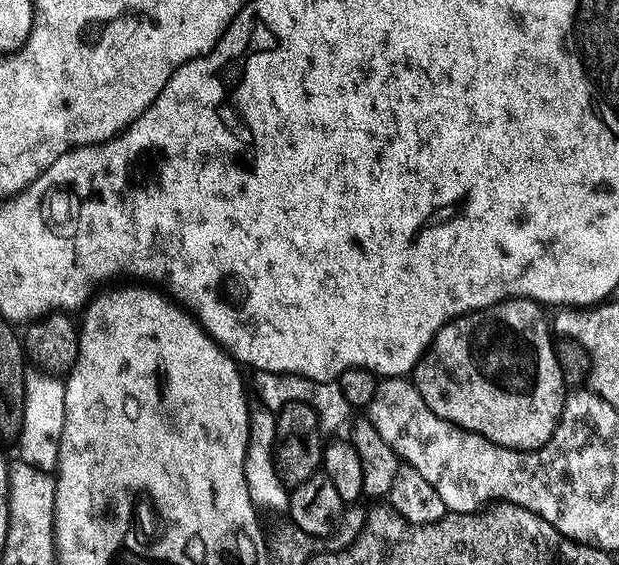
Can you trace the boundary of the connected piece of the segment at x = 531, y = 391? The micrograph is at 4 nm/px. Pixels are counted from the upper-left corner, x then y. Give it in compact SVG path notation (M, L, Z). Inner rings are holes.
M512 298L510 300L502 300L499 304L494 304L488 308L479 308L476 312L466 312L464 316L457 316L449 321L445 326L441 326L441 330L433 338L433 342L428 346L426 352L415 364L413 373L413 383L415 389L421 394L421 398L425 398L425 406L429 406L429 410L433 410L433 414L440 416L444 422L453 422L458 428L464 428L470 432L481 434L485 438L489 438L489 442L500 444L506 448L516 448L518 452L533 452L539 449L545 442L549 442L549 438L553 434L553 430L559 424L559 419L563 413L563 405L565 403L565 385L563 382L563 371L559 365L559 359L555 353L556 337L553 335L553 324L546 316L544 305L538 304L535 300L521 300ZM467 346L491 346L491 358L481 358L481 354L473 354L473 348Z

